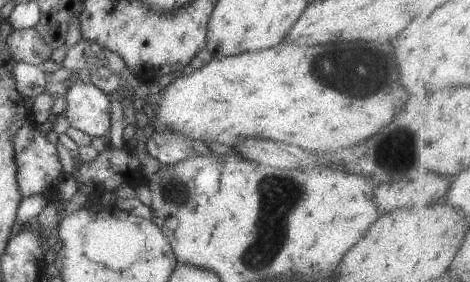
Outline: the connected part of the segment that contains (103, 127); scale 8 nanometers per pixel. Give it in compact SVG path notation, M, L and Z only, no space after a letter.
M76 81L63 95L66 108L63 117L73 127L91 137L109 133L109 99L93 84Z

